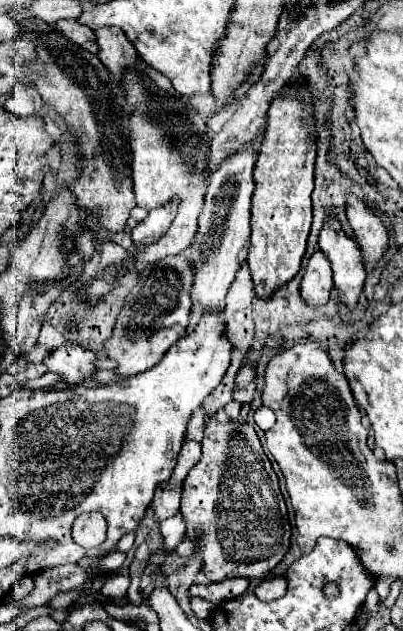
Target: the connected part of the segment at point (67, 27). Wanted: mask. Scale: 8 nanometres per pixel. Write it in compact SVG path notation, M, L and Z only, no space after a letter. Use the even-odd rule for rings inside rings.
M60 20L56 24L58 24L58 28L62 28L62 32L66 32L66 36L70 36L70 40L80 44L88 52L98 54L100 48L98 48L96 36L94 36L94 32L90 28L86 28L84 24L78 24L78 20Z

